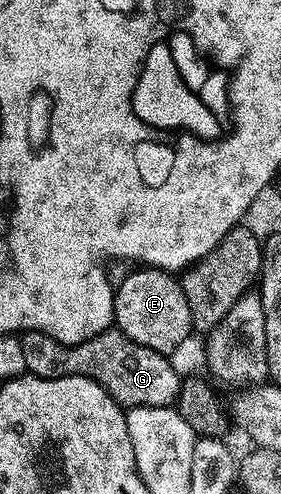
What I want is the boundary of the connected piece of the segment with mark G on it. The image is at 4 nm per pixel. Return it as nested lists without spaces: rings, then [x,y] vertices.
[[[112,326],[106,332],[97,334],[80,344],[62,344],[44,332],[25,332],[19,336],[21,351],[25,357],[27,372],[41,378],[61,378],[62,376],[84,376],[97,382],[124,409],[129,408],[165,408],[174,405],[179,399],[181,376],[175,373],[175,368],[168,357],[160,352],[149,350],[137,342],[133,342],[118,328]]]

